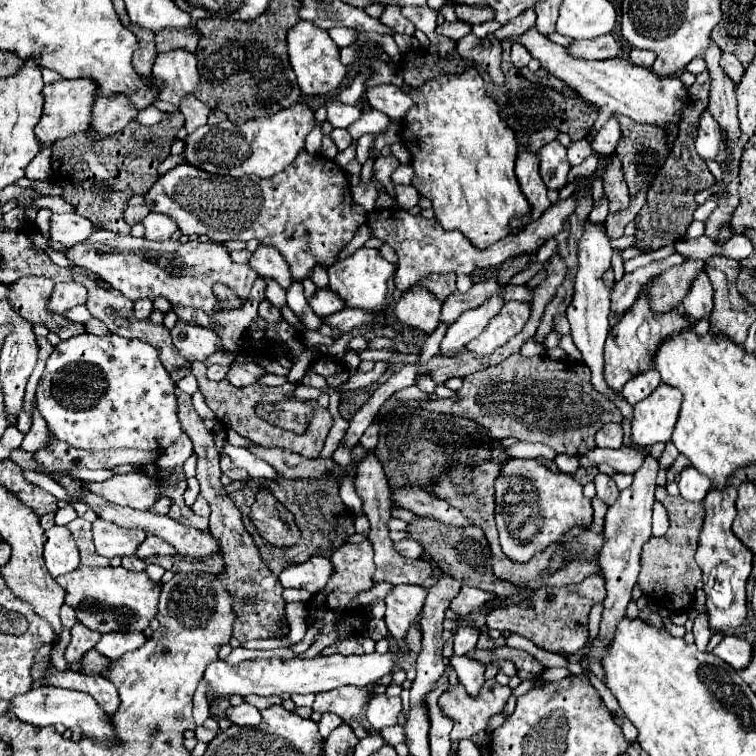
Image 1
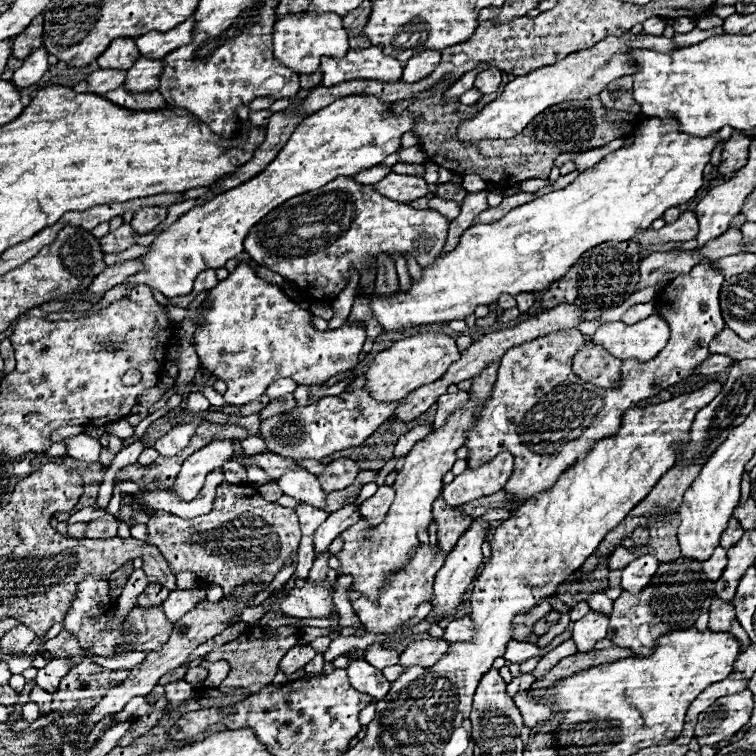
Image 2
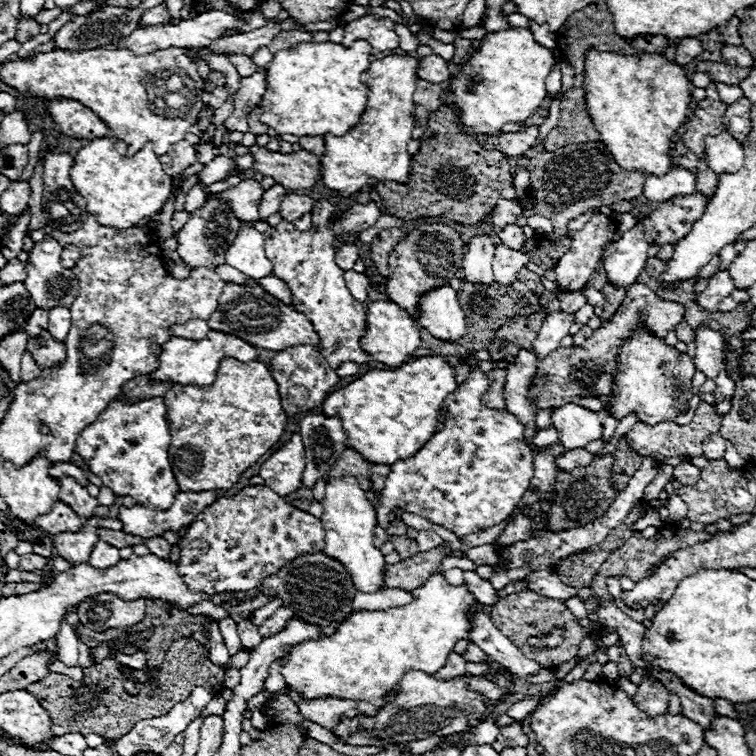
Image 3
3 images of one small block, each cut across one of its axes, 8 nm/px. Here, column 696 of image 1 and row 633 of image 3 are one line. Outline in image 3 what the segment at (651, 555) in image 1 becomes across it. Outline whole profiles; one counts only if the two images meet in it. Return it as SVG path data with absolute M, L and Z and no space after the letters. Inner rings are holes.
M514 592L514 594L508 594L504 598L498 600L498 604L492 606L492 620L494 620L494 626L506 636L512 640L512 644L516 648L520 648L524 652L526 658L542 664L544 668L554 668L558 666L560 662L566 662L570 660L572 656L578 654L578 646L580 646L580 640L582 640L582 630L580 630L580 624L578 624L578 618L562 604L562 602L554 602L554 598L548 598L548 596L538 596L536 592ZM554 626L564 626L566 632L564 632L564 642L558 646L558 648L550 648L550 650L538 650L538 648L532 648L528 644L528 638L530 636L546 636L550 634L550 630Z

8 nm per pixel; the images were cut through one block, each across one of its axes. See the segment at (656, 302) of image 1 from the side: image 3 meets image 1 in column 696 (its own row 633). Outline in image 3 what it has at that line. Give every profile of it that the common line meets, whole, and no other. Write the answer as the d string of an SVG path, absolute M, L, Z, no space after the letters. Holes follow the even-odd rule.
M280 606L270 618L266 618L260 626L258 626L258 632L262 634L262 638L266 638L266 636L272 636L272 634L276 634L276 632L280 632L280 630L284 630L284 626L286 626L286 622L292 618L292 612L290 612L290 608L286 608L286 606Z

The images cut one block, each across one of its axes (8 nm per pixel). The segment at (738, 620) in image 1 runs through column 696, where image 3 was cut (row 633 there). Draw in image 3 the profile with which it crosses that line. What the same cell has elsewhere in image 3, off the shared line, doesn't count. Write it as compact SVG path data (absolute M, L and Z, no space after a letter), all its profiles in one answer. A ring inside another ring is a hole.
M554 628L546 638L536 638L536 636L532 636L532 638L530 638L530 644L532 644L532 646L540 646L540 648L556 648L562 640L564 640L562 630Z

